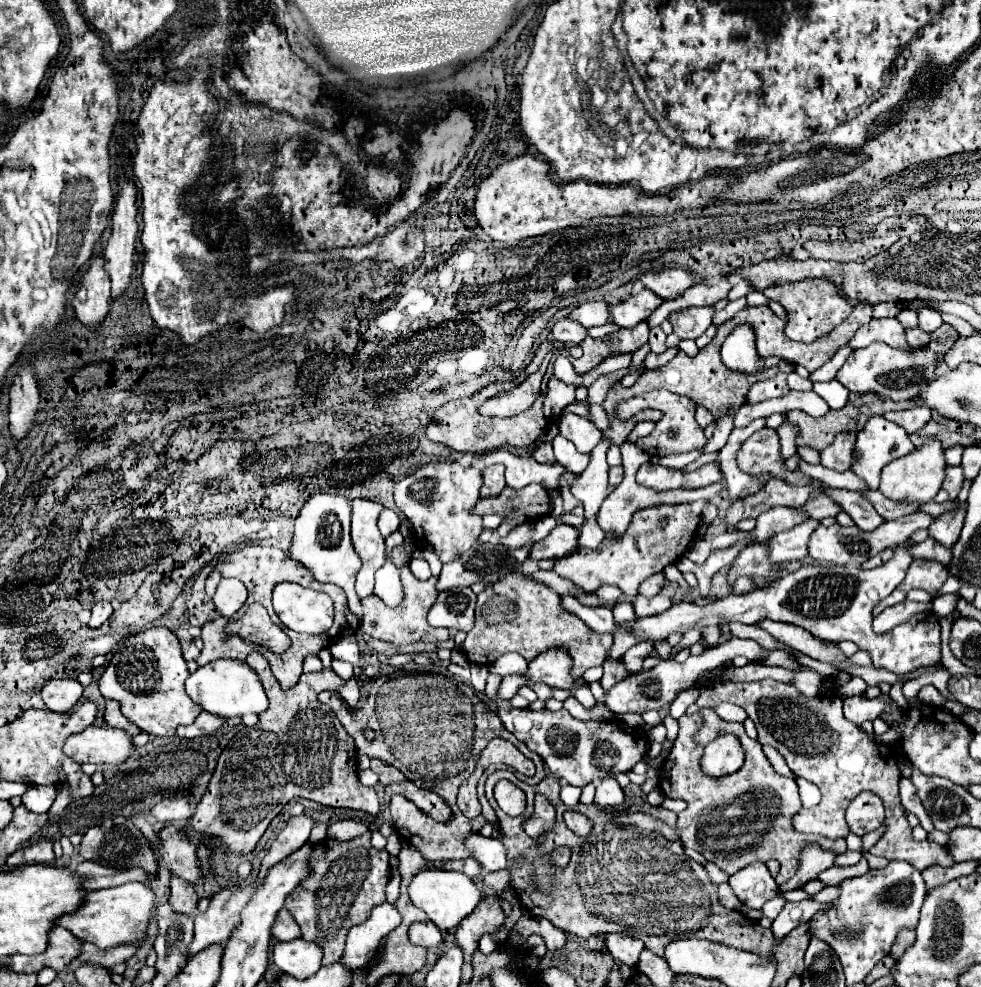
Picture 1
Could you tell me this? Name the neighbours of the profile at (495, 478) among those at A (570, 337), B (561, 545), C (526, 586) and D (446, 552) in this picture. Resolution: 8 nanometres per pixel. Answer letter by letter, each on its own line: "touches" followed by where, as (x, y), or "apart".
A: apart
B: apart
C: apart
D: touches (482, 482)

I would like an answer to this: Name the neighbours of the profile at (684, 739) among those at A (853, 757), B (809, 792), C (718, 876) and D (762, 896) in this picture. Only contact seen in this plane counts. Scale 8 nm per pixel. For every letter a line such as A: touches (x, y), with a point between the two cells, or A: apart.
A: touches (809, 832)
B: touches (798, 792)
C: touches (718, 866)
D: touches (746, 865)

